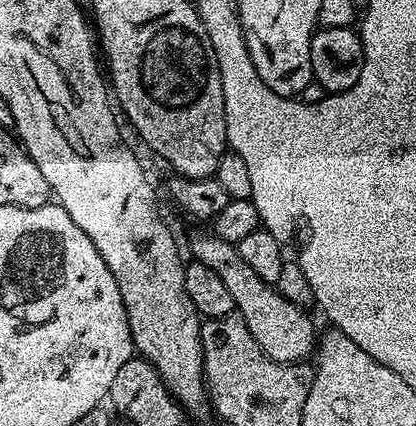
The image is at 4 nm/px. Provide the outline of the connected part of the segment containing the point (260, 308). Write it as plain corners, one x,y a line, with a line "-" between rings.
215,234
196,236
192,240
191,259
202,266
214,270
223,281
223,285
230,290
235,311
240,319
246,322
254,342
272,360
279,364
294,364
307,361
313,355
318,344
318,331
316,324
307,316
305,309
290,301
280,293
277,285
267,284
246,262
242,262
242,254
238,254
235,244
218,238

